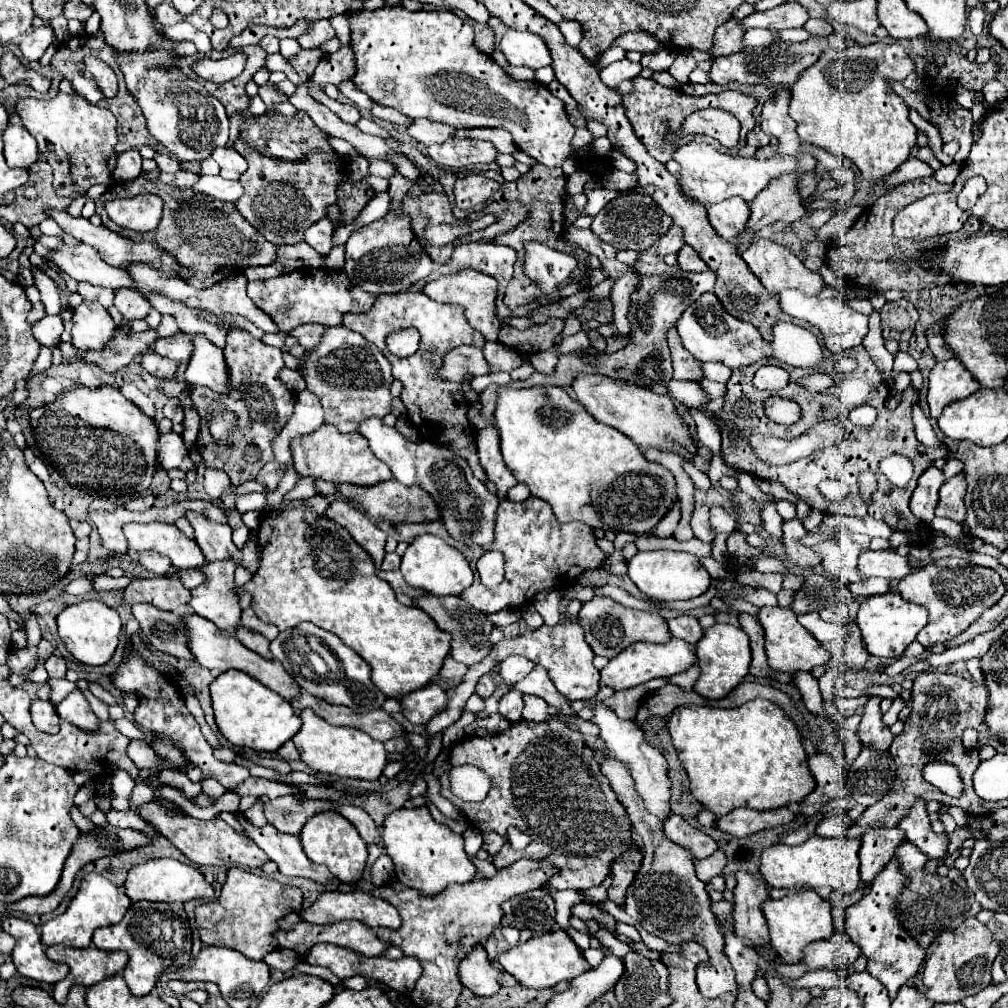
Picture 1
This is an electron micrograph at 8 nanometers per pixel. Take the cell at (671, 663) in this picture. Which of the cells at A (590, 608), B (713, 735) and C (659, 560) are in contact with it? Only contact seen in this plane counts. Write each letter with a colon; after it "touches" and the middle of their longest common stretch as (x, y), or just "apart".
A: touches (641, 641)
B: apart
C: apart

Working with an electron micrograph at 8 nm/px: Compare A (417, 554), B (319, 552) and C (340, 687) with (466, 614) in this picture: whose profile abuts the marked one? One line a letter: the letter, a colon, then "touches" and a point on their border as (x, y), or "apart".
A: touches (442, 595)
B: touches (436, 624)
C: apart

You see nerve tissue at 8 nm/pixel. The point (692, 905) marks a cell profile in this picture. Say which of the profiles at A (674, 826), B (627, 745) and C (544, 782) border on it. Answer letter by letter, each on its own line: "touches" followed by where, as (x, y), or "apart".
A: touches (677, 843)
B: touches (634, 788)
C: touches (616, 797)

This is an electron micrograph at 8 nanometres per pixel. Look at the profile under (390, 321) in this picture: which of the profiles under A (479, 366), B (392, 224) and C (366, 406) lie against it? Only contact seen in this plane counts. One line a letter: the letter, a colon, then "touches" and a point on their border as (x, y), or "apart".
A: touches (444, 359)
B: touches (393, 293)
C: touches (355, 331)

